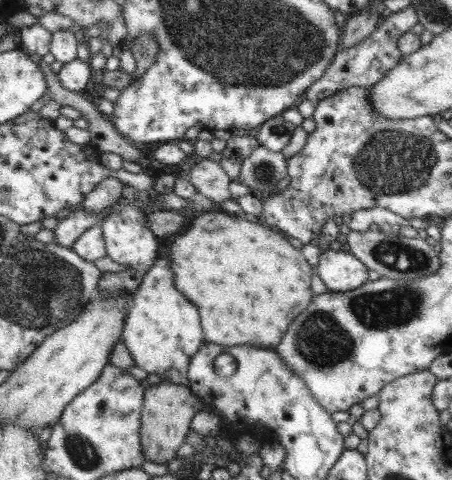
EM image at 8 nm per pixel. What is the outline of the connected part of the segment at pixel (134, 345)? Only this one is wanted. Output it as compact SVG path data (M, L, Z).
M158 257L144 275L142 284L130 295L131 302L124 317L120 341L126 345L138 368L148 374L157 374L163 380L189 386L190 359L198 352L205 338L196 306L192 306L172 284L168 262Z

